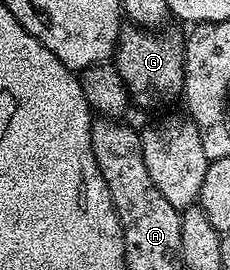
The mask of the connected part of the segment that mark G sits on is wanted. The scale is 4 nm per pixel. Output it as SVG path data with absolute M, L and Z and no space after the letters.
M133 27L122 32L115 50L115 64L123 83L129 92L129 100L141 109L164 110L173 100L180 98L185 92L185 41L177 33L161 33L165 31L142 31Z

